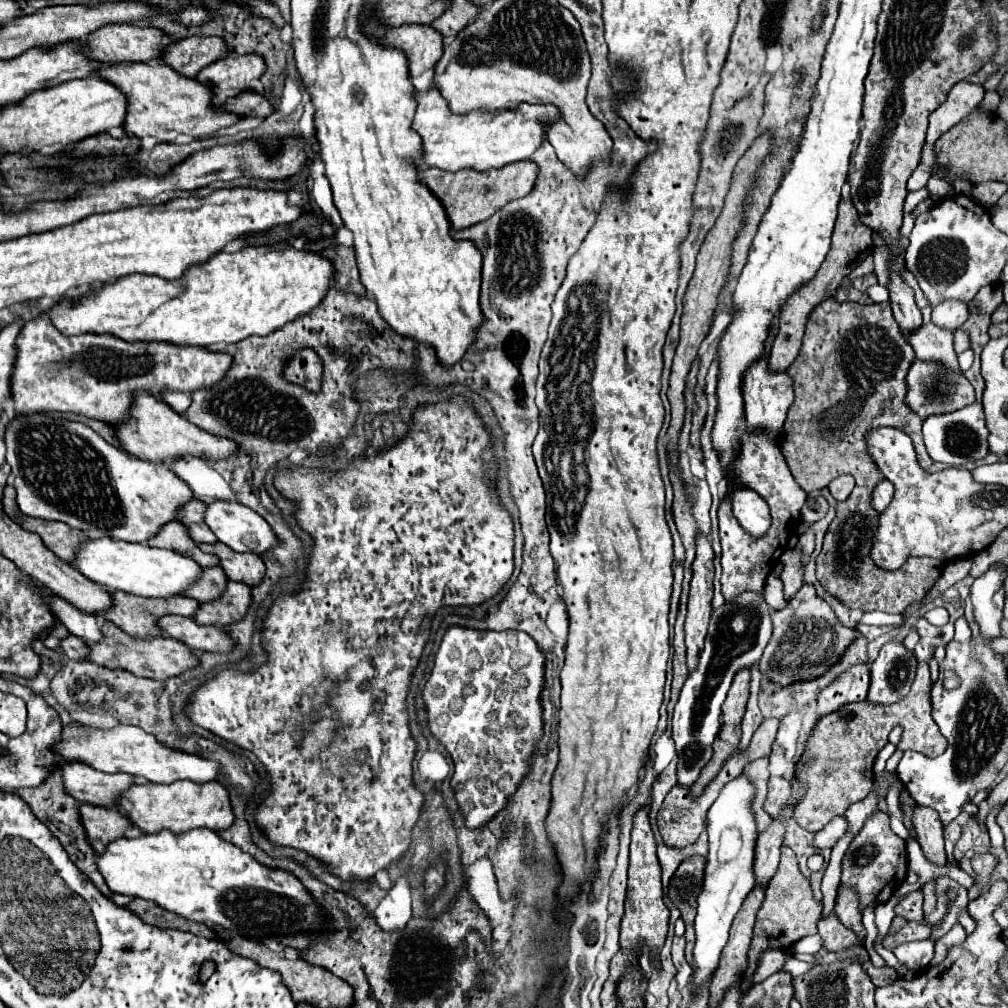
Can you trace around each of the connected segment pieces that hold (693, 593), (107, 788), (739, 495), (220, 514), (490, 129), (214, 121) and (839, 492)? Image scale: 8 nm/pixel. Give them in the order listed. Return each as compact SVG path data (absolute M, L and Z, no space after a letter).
M703 534L695 538L695 560L693 560L693 580L689 590L687 618L685 618L685 646L687 646L687 666L695 666L703 642L707 636L707 622L711 616L713 600L713 548Z
M67 762L63 766L57 764L55 768L61 770L65 794L73 796L81 804L115 806L117 796L133 784L127 774L103 774L79 762Z
M733 488L731 496L733 496L733 514L739 520L739 524L747 532L751 532L751 536L763 536L771 526L767 502L763 502L759 494L747 488Z
M217 500L205 510L205 524L235 552L267 552L277 544L271 526L253 510L239 502Z
M435 86L425 92L415 90L417 112L413 120L413 130L421 136L423 156L417 160L419 166L439 168L445 172L459 170L475 170L485 172L493 168L503 168L513 162L527 160L545 138L545 124L551 118L559 118L559 110L555 106L539 106L539 104L523 104L517 110L501 110L501 112L467 112L455 114L449 110L445 98L439 94Z
M141 62L141 64L111 64L99 68L99 78L117 86L127 98L127 114L123 120L123 128L137 136L153 136L157 142L175 142L181 136L199 138L213 134L221 128L233 126L241 118L235 114L219 114L213 110L211 92L201 82L175 74L169 66L161 66L161 62Z
M837 476L835 480L831 480L831 484L827 488L835 500L845 500L851 494L853 484L855 484L853 476Z

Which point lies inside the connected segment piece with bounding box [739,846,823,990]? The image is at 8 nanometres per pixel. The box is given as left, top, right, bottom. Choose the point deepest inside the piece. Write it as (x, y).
(789, 912)

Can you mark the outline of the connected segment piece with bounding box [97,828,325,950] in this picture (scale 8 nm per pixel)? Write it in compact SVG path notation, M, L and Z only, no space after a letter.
M195 828L185 834L161 830L139 838L117 838L107 844L103 854L97 856L97 870L115 894L151 900L159 908L175 912L187 920L195 920L211 928L219 926L225 930L235 930L237 934L245 934L245 938L255 938L255 942L273 940L279 946L303 950L305 946L311 946L319 940L317 926L325 924L325 918L319 914L319 906L293 874L261 866L249 854L241 852L237 846L221 840L213 830L205 828Z

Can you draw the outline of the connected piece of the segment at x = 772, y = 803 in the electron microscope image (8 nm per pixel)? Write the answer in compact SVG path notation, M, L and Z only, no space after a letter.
M771 778L769 780L769 794L765 800L765 810L771 818L775 818L781 812L781 806L787 802L791 794L791 782L785 778Z

